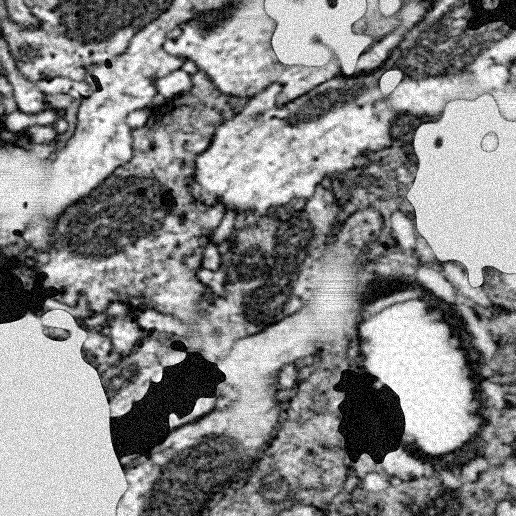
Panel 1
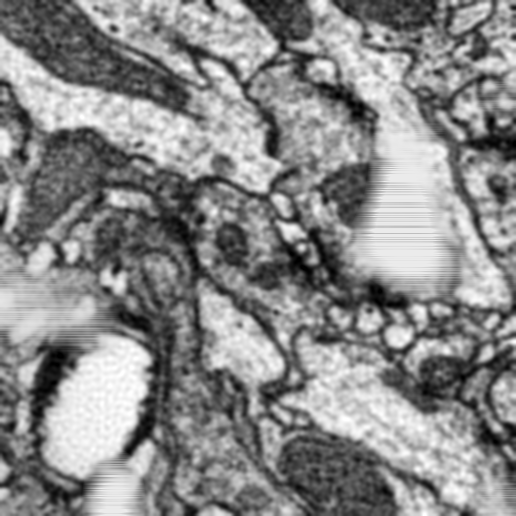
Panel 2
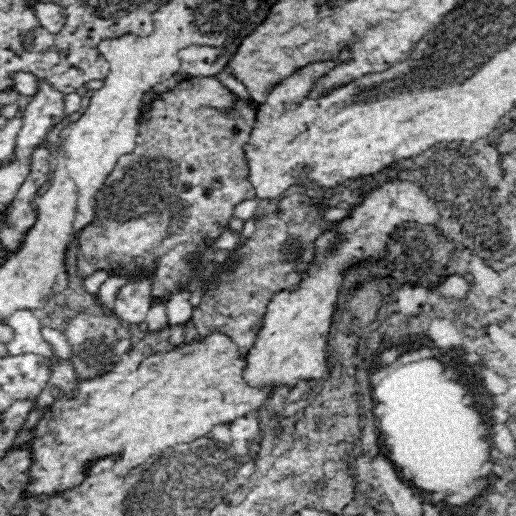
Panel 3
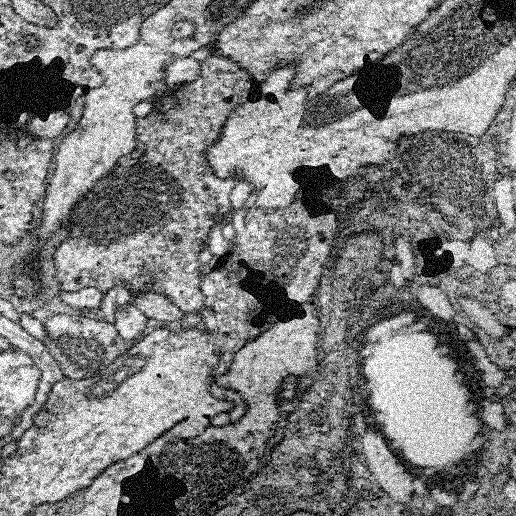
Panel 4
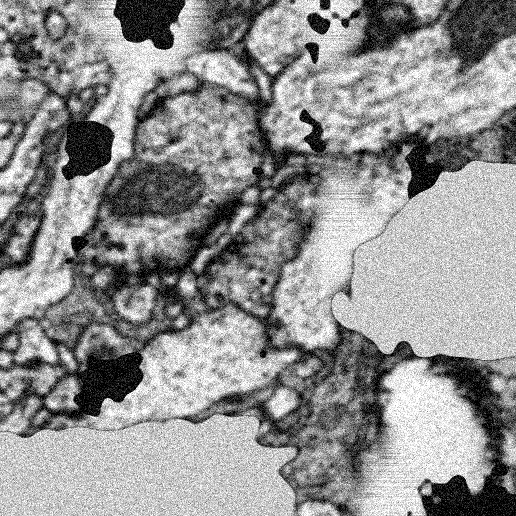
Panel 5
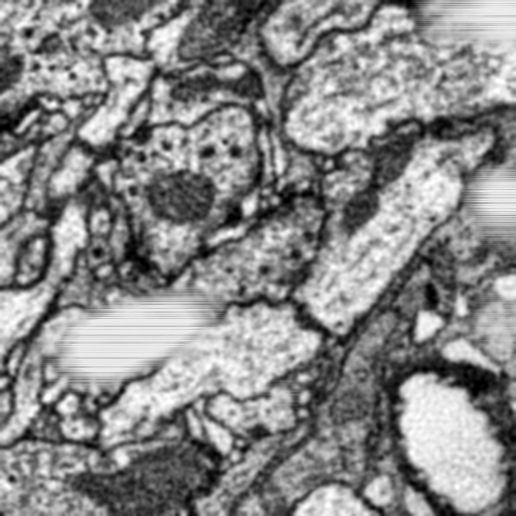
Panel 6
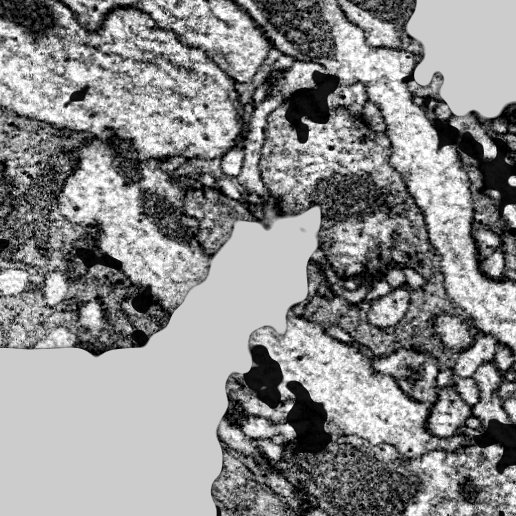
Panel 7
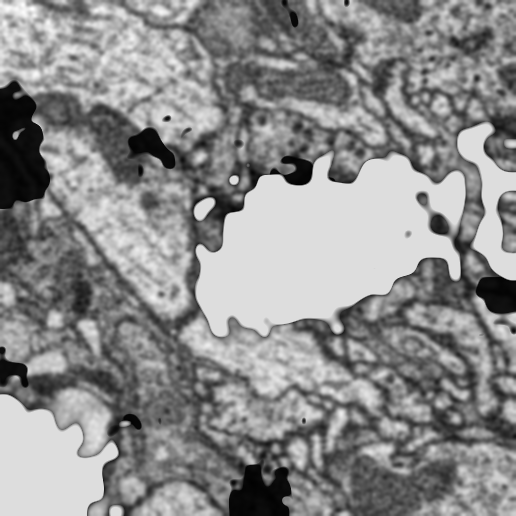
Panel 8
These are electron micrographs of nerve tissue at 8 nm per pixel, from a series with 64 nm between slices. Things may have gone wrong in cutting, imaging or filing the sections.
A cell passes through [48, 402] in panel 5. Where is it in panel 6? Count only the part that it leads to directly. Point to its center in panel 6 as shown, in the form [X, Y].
[73, 425]

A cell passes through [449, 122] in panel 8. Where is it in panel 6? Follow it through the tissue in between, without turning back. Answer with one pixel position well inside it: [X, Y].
[56, 123]

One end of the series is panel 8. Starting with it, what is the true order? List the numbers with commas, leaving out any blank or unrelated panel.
8, 6, 7, 5, 3, 2, 4, 1

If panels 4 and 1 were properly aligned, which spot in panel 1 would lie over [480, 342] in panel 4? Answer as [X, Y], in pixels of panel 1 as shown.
[484, 332]

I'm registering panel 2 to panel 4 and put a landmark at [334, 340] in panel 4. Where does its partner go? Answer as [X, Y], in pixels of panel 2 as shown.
[187, 337]

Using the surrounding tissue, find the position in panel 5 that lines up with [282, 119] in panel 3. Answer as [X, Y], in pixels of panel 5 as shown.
[290, 94]

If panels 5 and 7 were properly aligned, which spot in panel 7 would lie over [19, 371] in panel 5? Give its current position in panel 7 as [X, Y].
[500, 381]

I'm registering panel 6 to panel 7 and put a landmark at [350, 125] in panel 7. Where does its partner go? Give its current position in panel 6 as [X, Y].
[165, 125]

